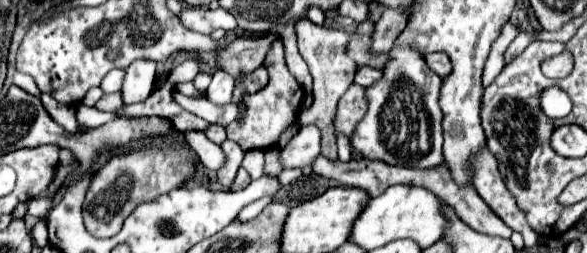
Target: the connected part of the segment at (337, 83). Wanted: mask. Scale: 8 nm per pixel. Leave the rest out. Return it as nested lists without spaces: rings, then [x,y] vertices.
[[[301,17],[295,23],[297,41],[299,41],[299,53],[307,61],[311,77],[313,77],[313,105],[309,109],[303,109],[299,113],[301,123],[313,123],[319,129],[323,129],[323,141],[321,141],[321,153],[327,159],[337,159],[337,145],[335,145],[335,129],[331,129],[331,121],[335,119],[335,109],[339,103],[339,97],[349,89],[355,77],[355,61],[345,53],[345,47],[349,43],[349,33],[343,29],[333,27],[319,27],[311,23],[309,19]]]

